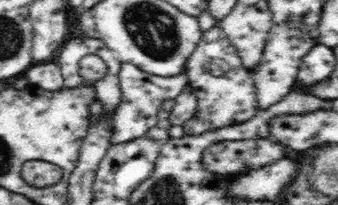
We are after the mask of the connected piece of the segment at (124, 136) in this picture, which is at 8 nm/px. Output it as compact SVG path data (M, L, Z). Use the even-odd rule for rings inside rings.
M131 63L121 64L118 77L121 97L120 102L112 113L113 117L109 119L109 122L111 122L109 138L111 145L117 145L117 143L125 143L127 141L133 141L133 139L141 138L147 131L156 127L159 122L159 111L161 111L163 101L167 101L167 99L175 100L189 83L187 71L175 77L162 78L148 75L145 71L138 69Z

